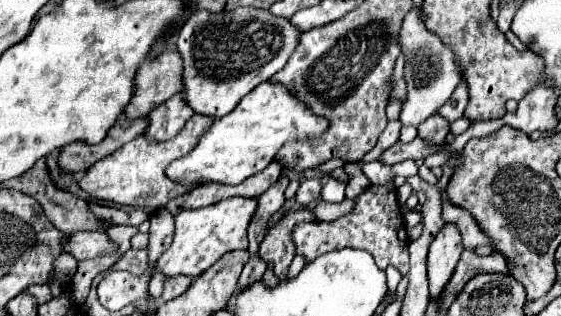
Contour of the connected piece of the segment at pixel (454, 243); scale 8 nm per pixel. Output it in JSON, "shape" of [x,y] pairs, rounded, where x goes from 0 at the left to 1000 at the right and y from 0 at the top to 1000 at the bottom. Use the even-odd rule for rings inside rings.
{"shape":[[[793,706],[783,731],[783,750],[772,756],[761,807],[761,870],[765,870],[765,921],[768,940],[779,946],[790,921],[790,902],[807,870],[818,813],[825,801],[822,731],[807,706]]]}

